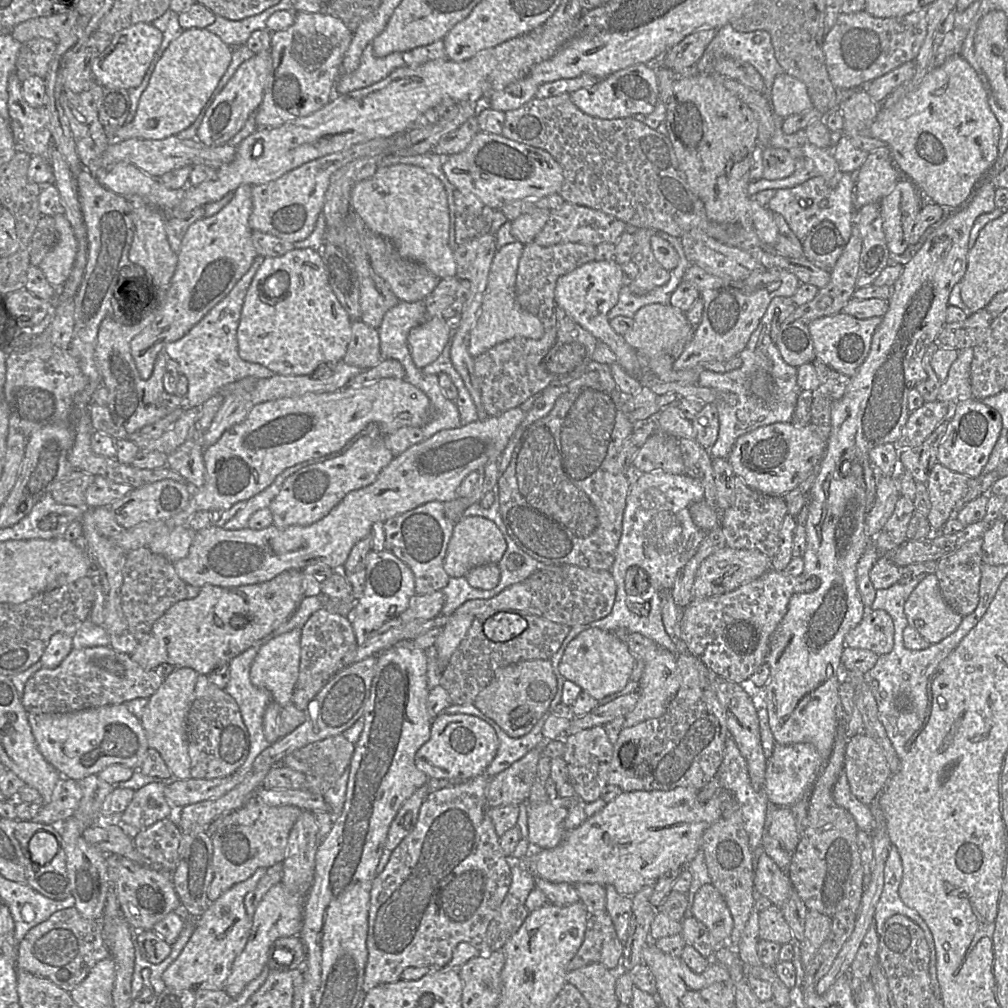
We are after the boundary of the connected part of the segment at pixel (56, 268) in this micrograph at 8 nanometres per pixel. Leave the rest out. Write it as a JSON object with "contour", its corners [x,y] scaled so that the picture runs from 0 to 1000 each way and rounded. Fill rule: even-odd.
{"contour":[[[63,211],[56,212],[53,217],[58,237],[39,262],[39,266],[50,282],[56,286],[61,286],[73,264],[77,239],[69,220]]]}

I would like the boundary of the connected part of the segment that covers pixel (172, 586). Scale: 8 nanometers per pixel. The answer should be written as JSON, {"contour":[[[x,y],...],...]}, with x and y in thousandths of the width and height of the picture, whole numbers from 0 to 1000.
{"contour":[[[141,543],[125,550],[120,581],[120,603],[127,627],[137,636],[150,626],[152,619],[174,598],[186,594],[185,578],[178,572],[170,557]]]}

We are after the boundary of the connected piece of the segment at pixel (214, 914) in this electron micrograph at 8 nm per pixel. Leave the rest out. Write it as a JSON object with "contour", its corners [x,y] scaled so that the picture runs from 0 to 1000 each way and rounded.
{"contour":[[[256,861],[245,873],[235,876],[209,895],[196,911],[189,931],[177,950],[163,963],[165,979],[175,981],[217,982],[222,980],[233,950],[242,942],[248,929],[251,913],[245,907],[242,891],[263,868],[265,861]]]}

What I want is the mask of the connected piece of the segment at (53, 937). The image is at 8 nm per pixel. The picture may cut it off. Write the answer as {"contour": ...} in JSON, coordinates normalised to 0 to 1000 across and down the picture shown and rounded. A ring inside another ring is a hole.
{"contour":[[[71,900],[56,904],[27,925],[18,936],[16,959],[49,971],[63,982],[70,984],[85,970],[96,954],[108,949],[110,944],[101,929],[100,914],[84,911]],[[61,961],[69,965],[65,972],[58,971]]]}

